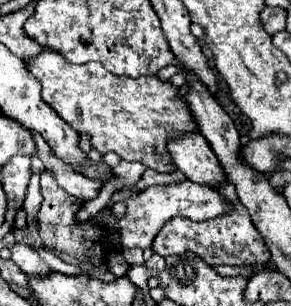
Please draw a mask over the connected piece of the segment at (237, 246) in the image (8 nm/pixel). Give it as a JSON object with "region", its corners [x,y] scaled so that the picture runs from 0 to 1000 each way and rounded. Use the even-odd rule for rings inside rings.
{"region":[[[770,592],[749,618],[756,618],[756,637],[784,663],[777,703],[749,703],[742,716],[715,716],[715,722],[687,722],[687,729],[653,722],[653,716],[584,716],[536,768],[522,814],[564,840],[660,820],[715,866],[914,859],[928,846],[928,820],[921,820],[900,768],[880,755],[880,742],[852,703],[852,683],[838,670],[825,670],[804,598]]]}

